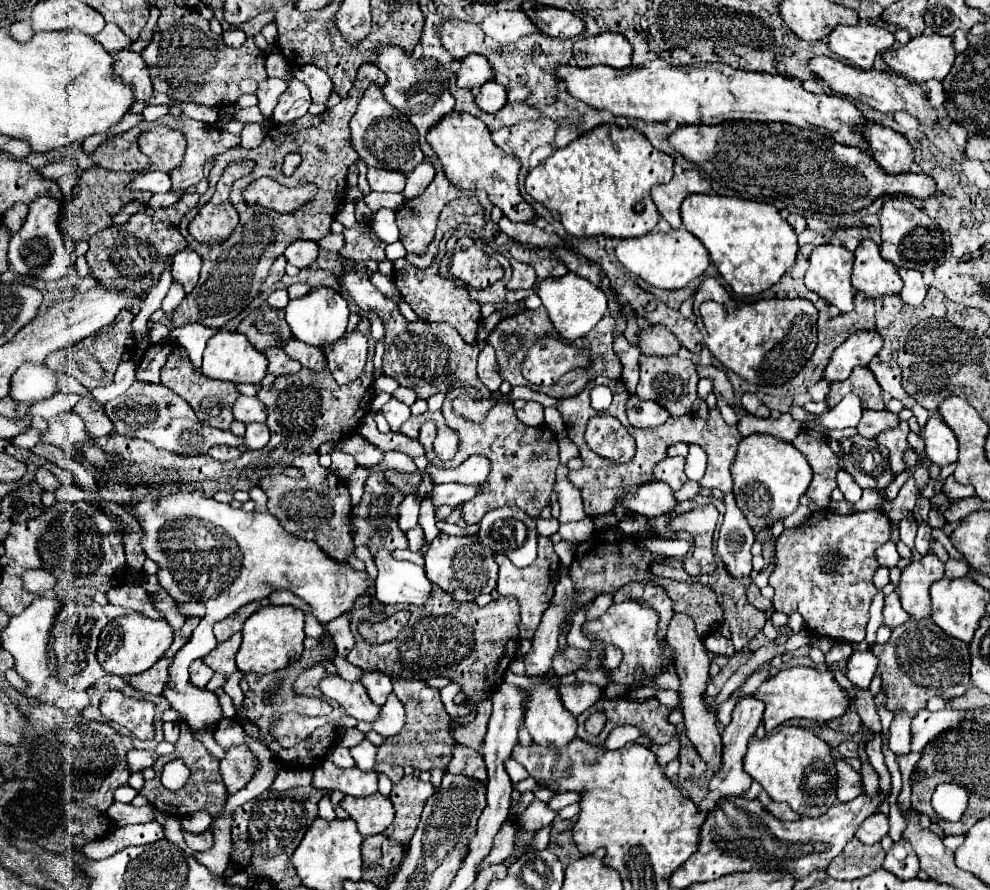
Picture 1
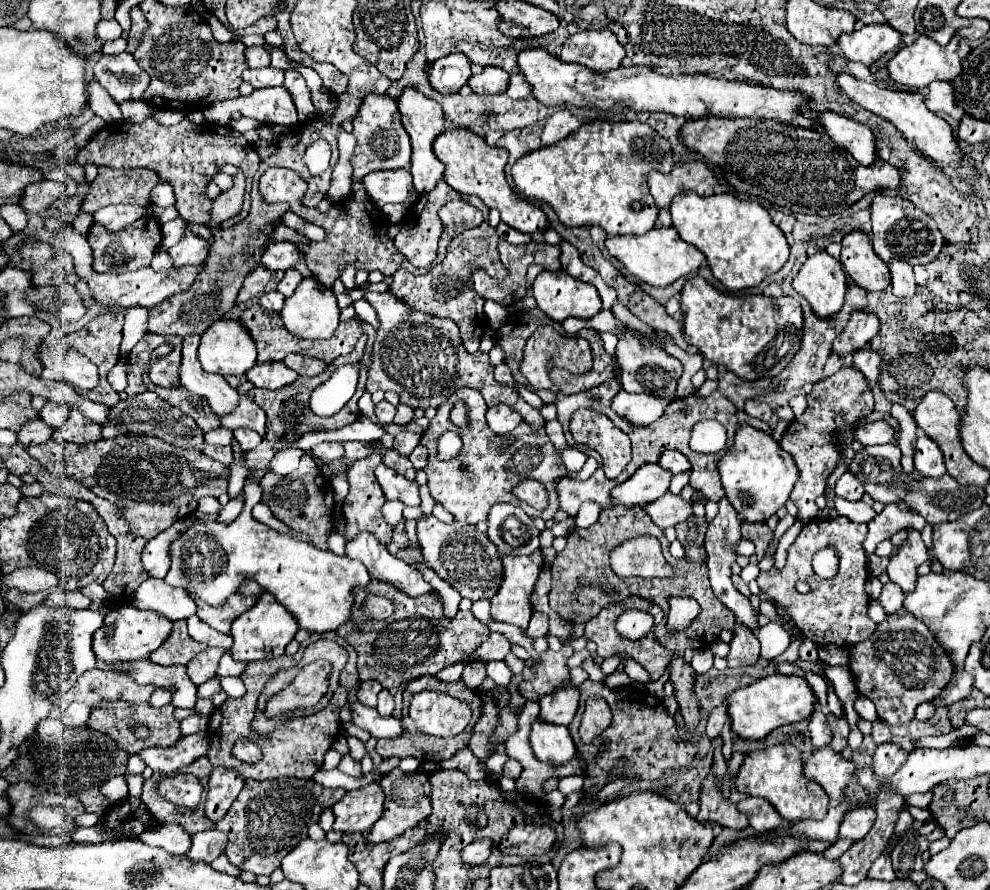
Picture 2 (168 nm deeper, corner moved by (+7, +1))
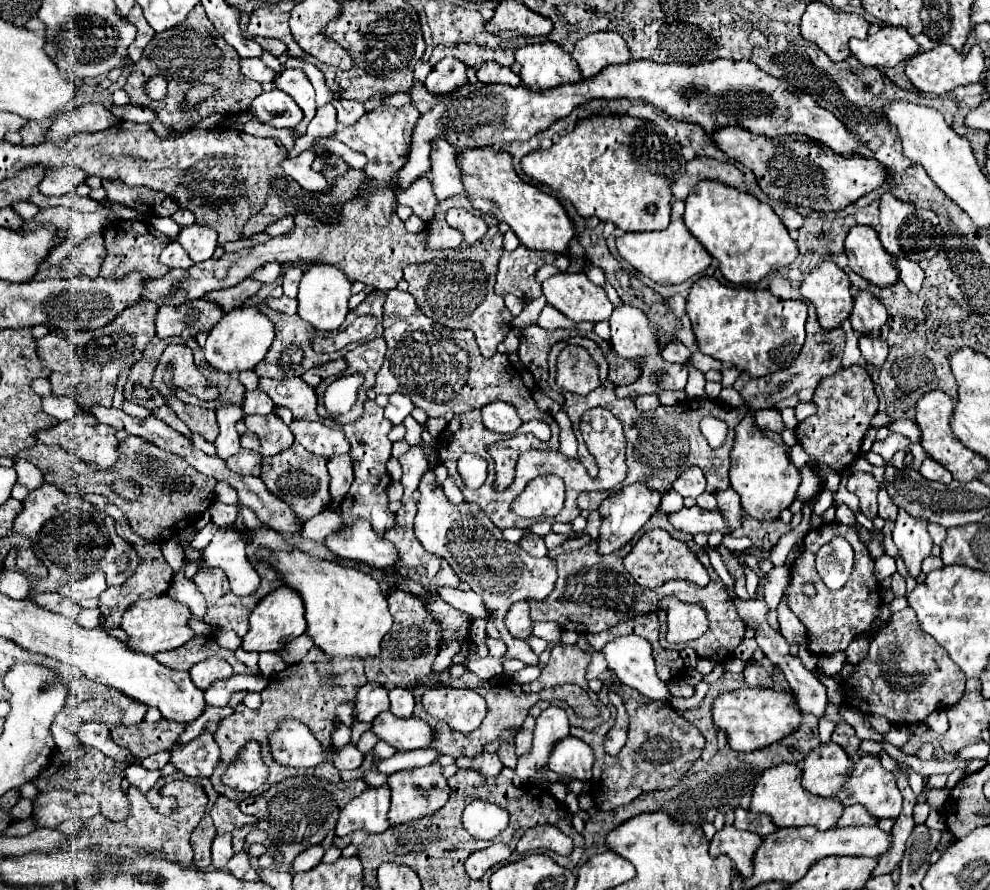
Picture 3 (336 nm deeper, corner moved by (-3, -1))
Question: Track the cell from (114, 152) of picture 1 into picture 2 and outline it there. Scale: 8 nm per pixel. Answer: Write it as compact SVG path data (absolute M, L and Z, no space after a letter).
M147 118L141 124L131 122L111 122L105 124L75 156L75 164L97 164L97 166L109 166L109 168L149 168L155 170L161 182L167 182L173 186L175 198L177 198L177 210L187 212L185 218L195 220L195 224L209 226L211 222L211 198L205 196L205 186L211 182L211 178L221 172L225 164L233 164L243 170L245 176L253 178L253 170L249 172L249 166L253 166L253 156L257 158L257 166L261 158L255 150L251 150L251 144L247 142L247 156L245 156L245 138L219 124L193 124L189 120L181 120L175 126L163 126L155 122L153 118Z

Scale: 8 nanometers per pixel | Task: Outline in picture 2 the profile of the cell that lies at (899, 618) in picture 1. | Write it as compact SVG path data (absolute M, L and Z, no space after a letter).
M893 582L883 584L883 592L879 596L879 602L881 602L881 606L885 608L887 614L899 610L903 606L903 592L901 592L901 588L897 584L893 584Z

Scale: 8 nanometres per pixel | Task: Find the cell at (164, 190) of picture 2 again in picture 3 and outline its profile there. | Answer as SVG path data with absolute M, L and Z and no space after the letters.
M179 208L175 214L171 214L171 218L173 218L179 226L191 226L191 224L195 222L193 212L189 212L189 210L185 210L185 208Z

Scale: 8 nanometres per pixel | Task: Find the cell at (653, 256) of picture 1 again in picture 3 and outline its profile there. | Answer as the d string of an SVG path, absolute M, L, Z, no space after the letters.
M681 218L673 220L669 228L661 232L627 232L617 238L617 252L625 258L633 268L637 268L643 276L651 278L657 284L681 284L695 274L701 274L709 264L709 252L695 240L695 236L687 230Z

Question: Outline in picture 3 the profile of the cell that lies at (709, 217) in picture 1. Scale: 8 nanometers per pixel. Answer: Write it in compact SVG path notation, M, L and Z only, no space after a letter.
M701 180L691 190L685 200L683 222L703 248L719 260L723 276L733 284L761 282L771 270L789 266L799 254L797 244L769 204L715 180Z

